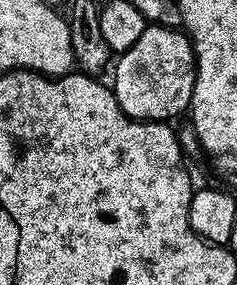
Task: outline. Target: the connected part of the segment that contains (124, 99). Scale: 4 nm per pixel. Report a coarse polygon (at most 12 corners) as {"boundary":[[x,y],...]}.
{"boundary":[[148,25],[114,60],[131,119],[171,121],[191,106],[195,51]]}

